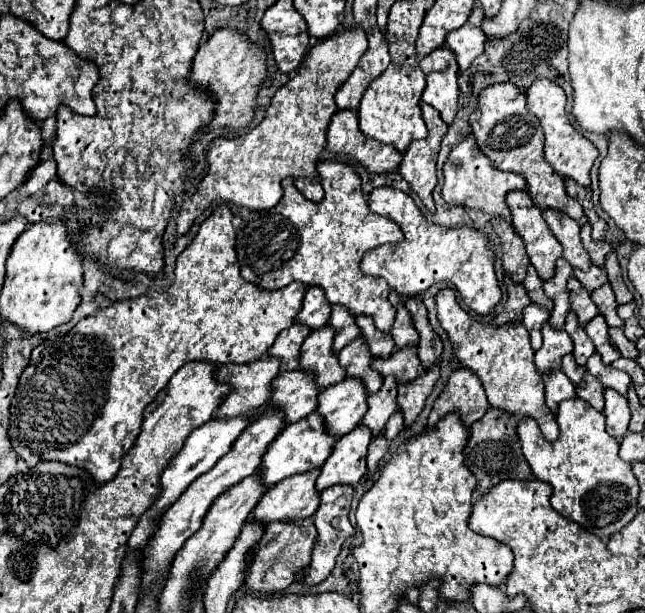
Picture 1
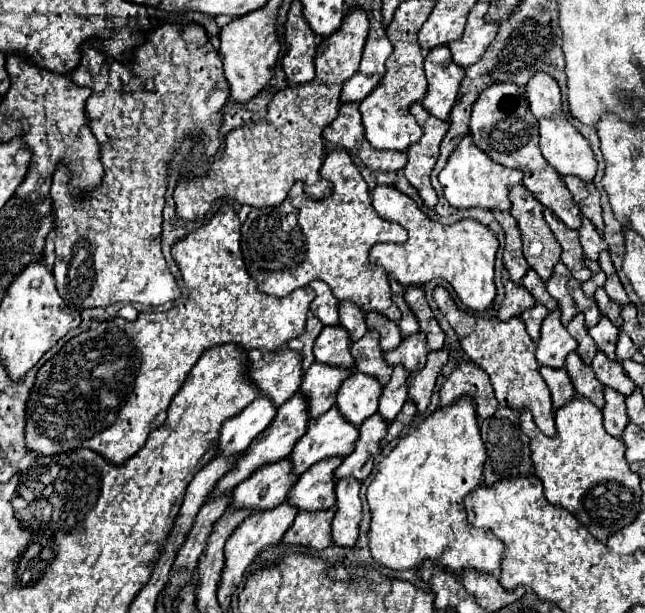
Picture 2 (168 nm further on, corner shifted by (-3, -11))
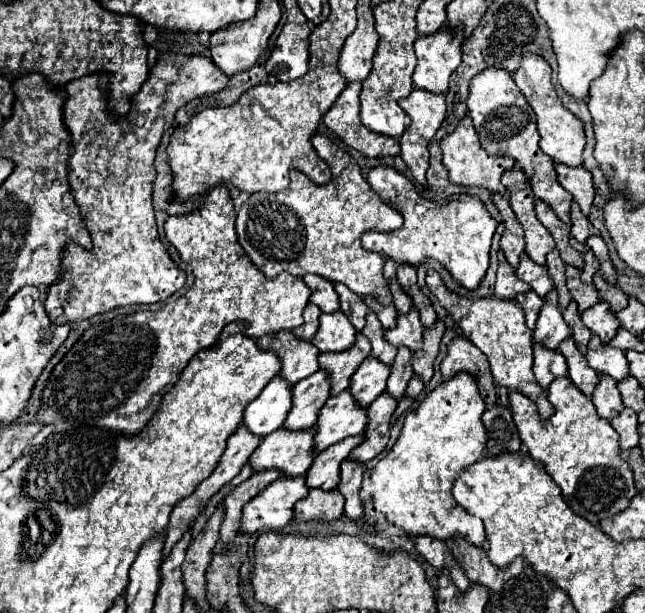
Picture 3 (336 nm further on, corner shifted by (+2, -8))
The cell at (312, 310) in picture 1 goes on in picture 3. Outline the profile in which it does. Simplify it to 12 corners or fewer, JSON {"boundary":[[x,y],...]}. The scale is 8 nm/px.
{"boundary":[[306,274],[310,302],[322,312],[340,310],[332,282]]}

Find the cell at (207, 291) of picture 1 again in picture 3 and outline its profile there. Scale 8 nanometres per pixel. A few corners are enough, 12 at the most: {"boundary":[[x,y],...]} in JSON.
{"boundary":[[226,186],[170,216],[192,292],[88,328],[38,420],[138,434],[226,324],[298,328],[310,288],[266,278]]}

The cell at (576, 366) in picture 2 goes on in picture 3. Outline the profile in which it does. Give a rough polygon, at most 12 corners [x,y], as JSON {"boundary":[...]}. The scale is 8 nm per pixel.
{"boundary":[[574,338],[560,344],[568,362],[568,378],[592,396],[598,374],[578,352]]}

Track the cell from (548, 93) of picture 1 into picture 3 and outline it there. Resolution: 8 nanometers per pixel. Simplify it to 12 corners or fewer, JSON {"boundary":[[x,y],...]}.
{"boundary":[[524,54],[512,74],[536,112],[540,150],[582,166],[584,124],[560,102],[552,68]]}

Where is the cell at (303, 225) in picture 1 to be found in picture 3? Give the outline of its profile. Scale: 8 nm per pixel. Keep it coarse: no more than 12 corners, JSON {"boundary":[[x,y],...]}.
{"boundary":[[312,136],[332,180],[290,170],[254,192],[236,234],[276,278],[314,272],[392,304],[366,230],[402,214],[328,136]]}

